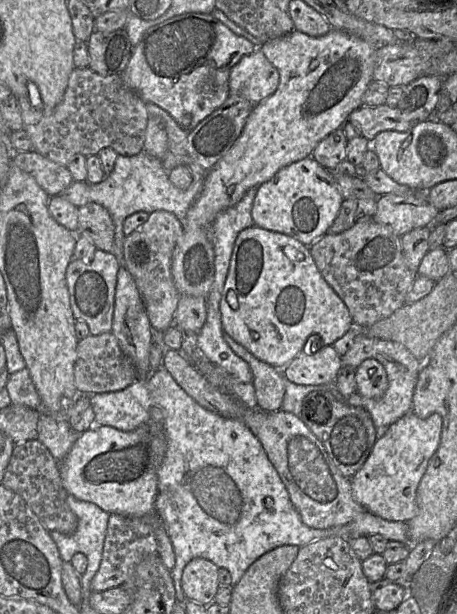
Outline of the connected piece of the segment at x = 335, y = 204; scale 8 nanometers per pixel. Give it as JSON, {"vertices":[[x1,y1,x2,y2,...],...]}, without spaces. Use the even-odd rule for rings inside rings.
{"vertices":[[309,156,281,168,271,179,259,185,251,213,254,225,290,235,310,246,328,232,342,201,331,172]]}

